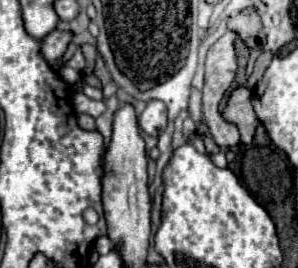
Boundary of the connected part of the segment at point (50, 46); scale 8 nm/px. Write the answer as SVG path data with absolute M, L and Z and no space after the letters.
M54 30L50 32L50 36L46 36L46 40L42 40L42 54L46 56L50 66L60 68L60 58L70 42L72 42L72 32L62 32L62 30Z

